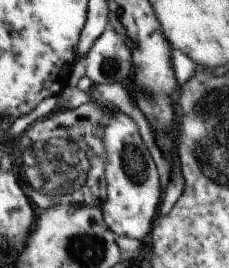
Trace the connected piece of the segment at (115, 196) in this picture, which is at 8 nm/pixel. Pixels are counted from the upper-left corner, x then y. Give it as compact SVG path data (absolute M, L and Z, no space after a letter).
M114 109L111 114L112 119L104 136L108 152L107 202L102 206L104 217L117 236L125 235L146 241L159 216L162 201L160 170L141 138L141 130L137 122L117 109Z

